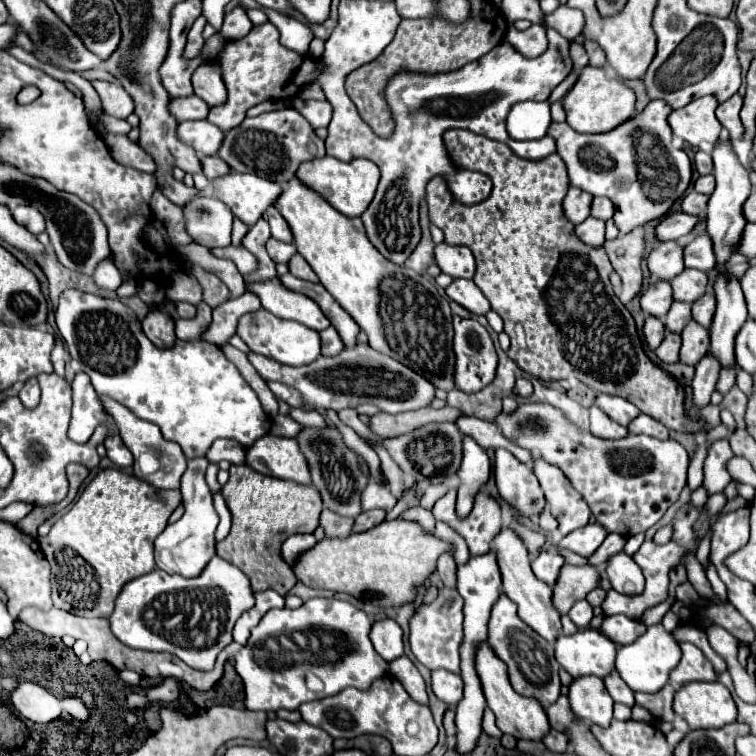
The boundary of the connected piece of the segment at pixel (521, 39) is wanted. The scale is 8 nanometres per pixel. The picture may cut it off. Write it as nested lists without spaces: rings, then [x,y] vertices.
[[[532,24],[524,32],[520,32],[514,26],[510,26],[506,30],[504,40],[510,42],[510,46],[514,46],[520,54],[526,54],[528,58],[540,56],[546,50],[546,46],[548,46],[548,42],[546,42],[546,28],[540,26],[540,24]]]

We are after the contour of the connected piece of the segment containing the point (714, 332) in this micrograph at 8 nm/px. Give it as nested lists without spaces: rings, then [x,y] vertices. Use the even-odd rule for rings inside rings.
[[[718,278],[714,284],[716,314],[710,326],[710,350],[720,368],[734,368],[734,336],[748,320],[746,302],[736,278]]]

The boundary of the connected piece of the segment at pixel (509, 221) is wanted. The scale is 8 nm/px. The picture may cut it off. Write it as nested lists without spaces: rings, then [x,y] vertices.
[[[448,130],[444,134],[444,142],[456,166],[478,170],[490,176],[494,190],[484,202],[462,206],[452,200],[444,180],[434,178],[426,188],[430,222],[444,232],[448,244],[462,244],[472,250],[476,258],[474,282],[490,300],[492,310],[500,314],[504,320],[504,332],[510,336],[508,358],[538,380],[550,382],[574,376],[598,392],[626,398],[640,412],[656,418],[670,430],[698,432],[702,424],[692,422],[684,414],[682,386],[648,360],[642,340],[636,332],[634,318],[612,292],[612,284],[608,280],[612,264],[604,248],[592,248],[578,242],[578,238],[572,234],[574,226],[562,216],[562,198],[570,188],[562,158],[558,154],[542,160],[518,158],[506,144],[488,140],[486,136],[476,136],[474,132],[466,130]]]

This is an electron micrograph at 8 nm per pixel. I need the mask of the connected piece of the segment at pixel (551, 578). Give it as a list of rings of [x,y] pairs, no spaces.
[[[540,552],[540,556],[532,560],[530,566],[538,580],[546,582],[548,586],[554,586],[562,564],[564,564],[564,558],[558,552]]]

